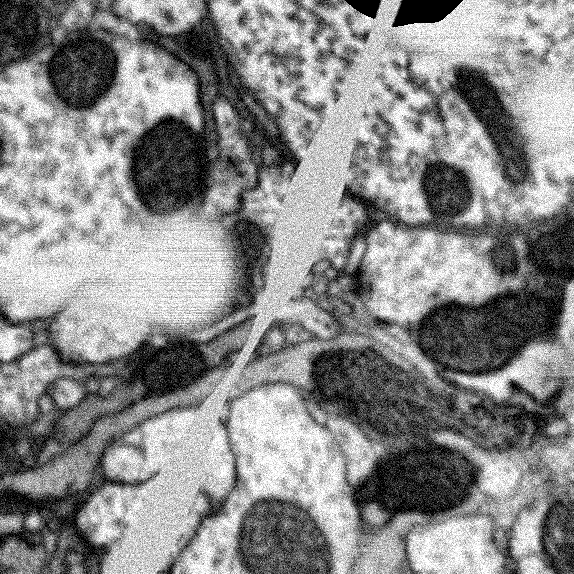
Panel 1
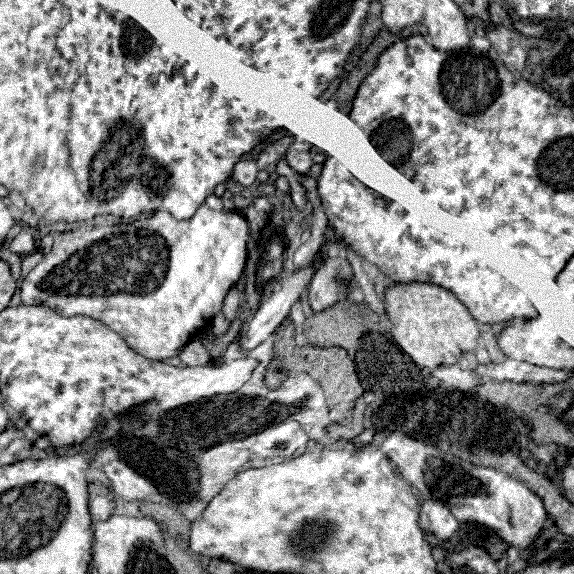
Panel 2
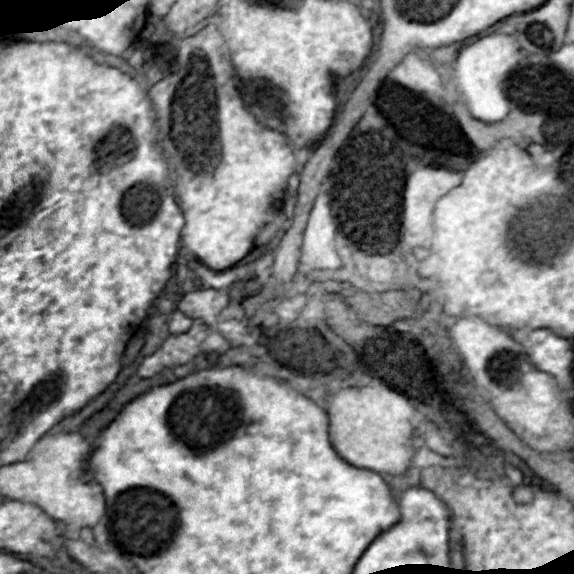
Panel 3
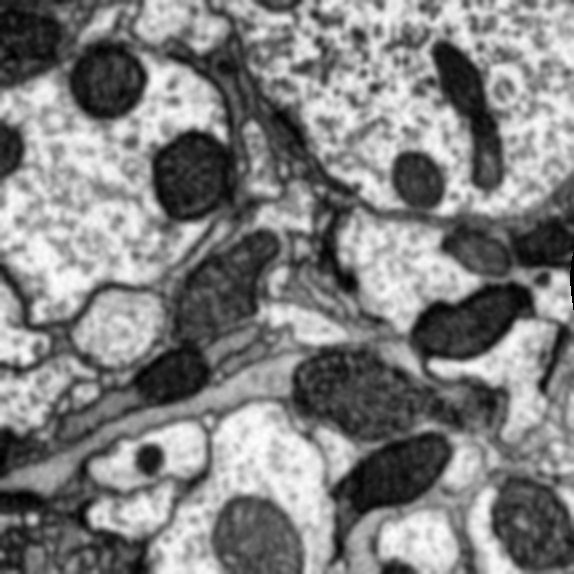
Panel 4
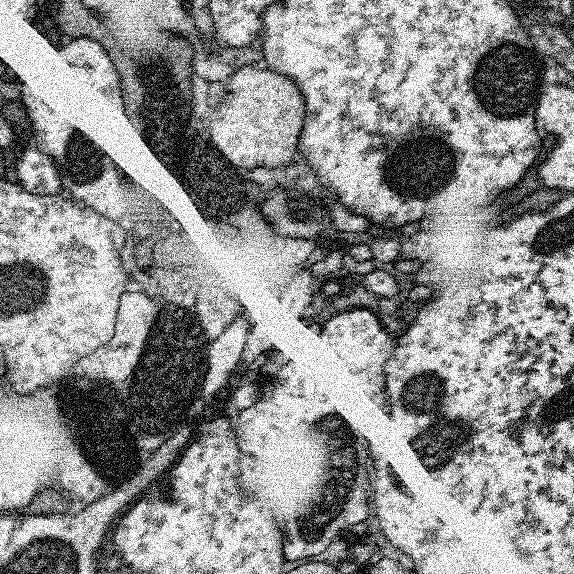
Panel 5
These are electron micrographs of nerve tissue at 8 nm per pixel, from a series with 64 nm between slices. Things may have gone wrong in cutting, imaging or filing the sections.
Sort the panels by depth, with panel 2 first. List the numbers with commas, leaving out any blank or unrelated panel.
2, 5, 3, 4, 1

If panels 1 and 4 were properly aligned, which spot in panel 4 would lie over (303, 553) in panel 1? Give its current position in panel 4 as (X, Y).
(278, 551)

